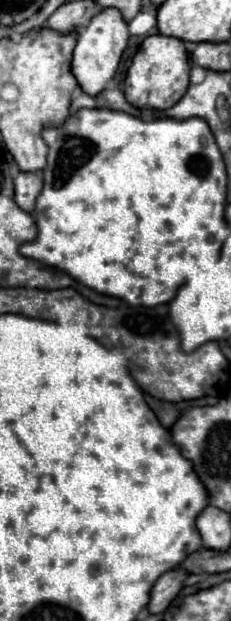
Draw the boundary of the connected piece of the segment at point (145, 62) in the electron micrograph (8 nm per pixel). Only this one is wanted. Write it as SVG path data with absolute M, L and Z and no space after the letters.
M154 34L142 42L138 54L134 56L132 66L128 68L124 80L124 94L132 106L166 110L186 94L188 84L190 84L190 64L184 42L180 38Z

